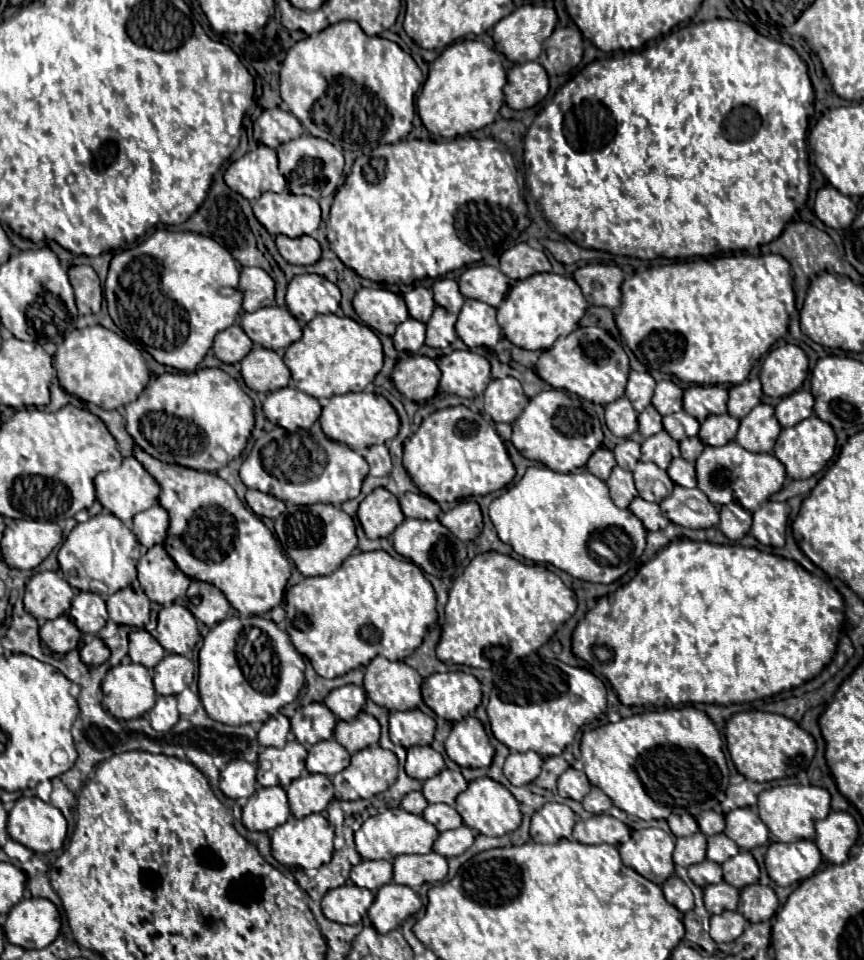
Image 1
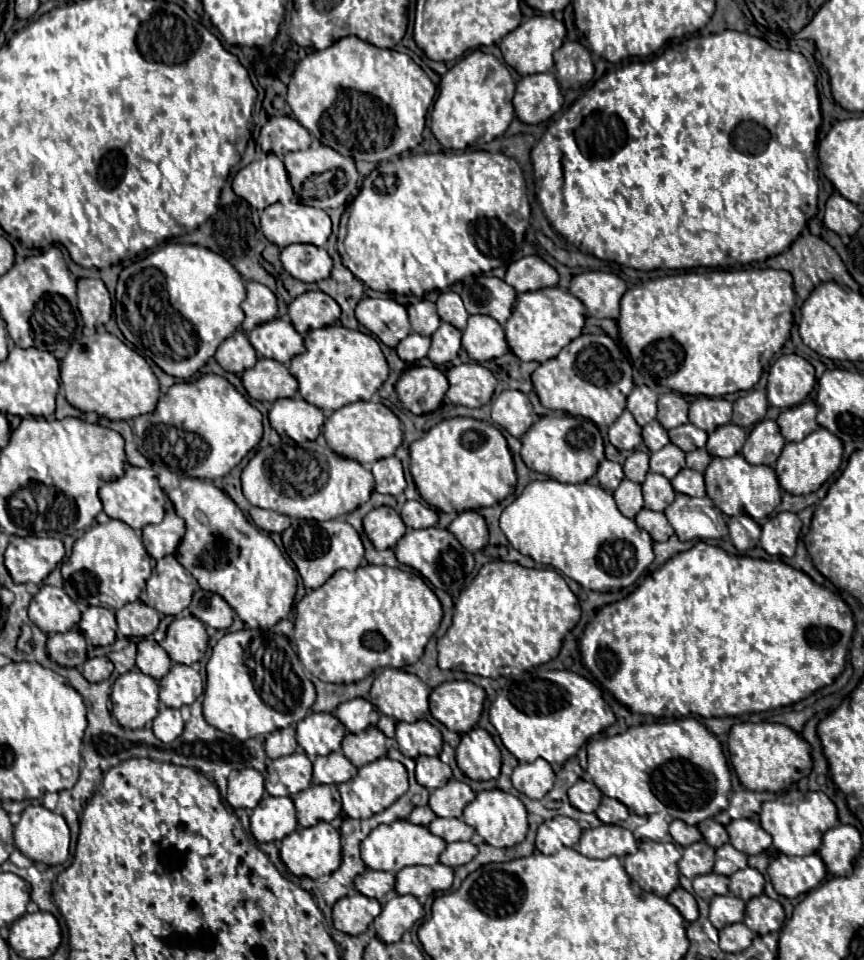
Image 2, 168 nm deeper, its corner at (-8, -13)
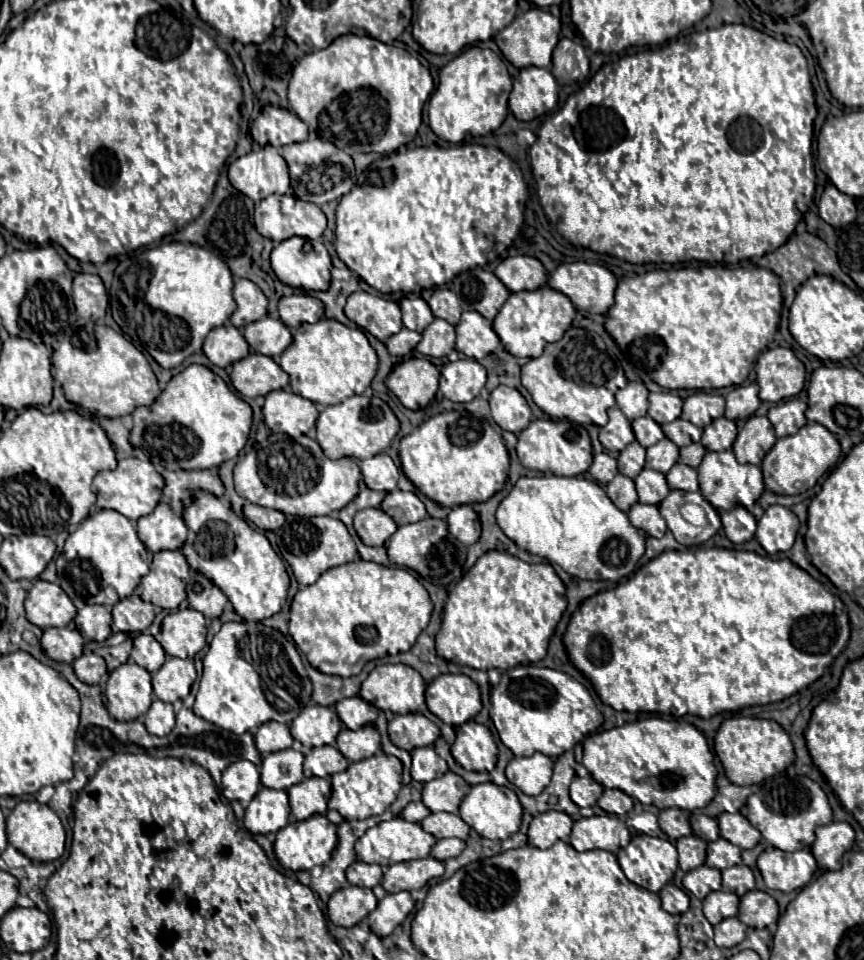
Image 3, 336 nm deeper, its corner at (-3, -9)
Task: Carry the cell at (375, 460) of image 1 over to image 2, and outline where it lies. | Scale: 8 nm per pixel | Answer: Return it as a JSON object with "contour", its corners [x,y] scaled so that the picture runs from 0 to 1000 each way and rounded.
{"contour":[[[447,476],[440,478],[431,484],[431,495],[433,495],[433,509],[438,514],[449,514],[449,516],[465,516],[470,501],[468,501],[468,491],[465,482],[458,476]]]}

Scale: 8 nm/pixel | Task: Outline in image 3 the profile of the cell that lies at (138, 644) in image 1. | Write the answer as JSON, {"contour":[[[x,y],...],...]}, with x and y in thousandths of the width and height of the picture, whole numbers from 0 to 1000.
{"contour":[[[163,659],[154,664],[154,676],[152,676],[152,686],[168,695],[172,701],[179,701],[193,686],[189,674],[177,666],[172,659]]]}

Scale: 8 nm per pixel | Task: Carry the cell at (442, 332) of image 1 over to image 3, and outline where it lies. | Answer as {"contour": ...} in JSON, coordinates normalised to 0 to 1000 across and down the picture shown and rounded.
{"contour":[[[503,332],[483,359],[483,366],[494,372],[515,372],[527,364],[527,341],[513,332]]]}

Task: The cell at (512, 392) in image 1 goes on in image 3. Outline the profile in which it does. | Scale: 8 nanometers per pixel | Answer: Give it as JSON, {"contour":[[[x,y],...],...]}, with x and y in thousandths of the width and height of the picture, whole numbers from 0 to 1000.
{"contour":[[[578,401],[575,405],[571,405],[566,422],[568,422],[568,434],[584,449],[601,451],[615,439],[615,426],[608,414],[594,403]]]}

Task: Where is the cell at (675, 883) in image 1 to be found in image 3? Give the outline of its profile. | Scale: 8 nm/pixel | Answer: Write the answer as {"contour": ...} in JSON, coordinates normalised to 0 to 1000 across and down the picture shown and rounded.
{"contour":[[[774,920],[770,922],[765,928],[763,928],[763,934],[765,934],[765,941],[767,941],[767,947],[777,953],[788,953],[797,947],[797,932],[786,926],[784,922]]]}

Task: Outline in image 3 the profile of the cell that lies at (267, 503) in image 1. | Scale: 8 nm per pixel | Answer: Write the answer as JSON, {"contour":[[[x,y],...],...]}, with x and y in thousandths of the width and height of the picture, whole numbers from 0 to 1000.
{"contour":[[[284,524],[281,536],[286,543],[295,545],[295,549],[300,549],[304,553],[321,553],[330,545],[330,536],[325,532],[309,530],[309,528],[293,526],[293,524]]]}

